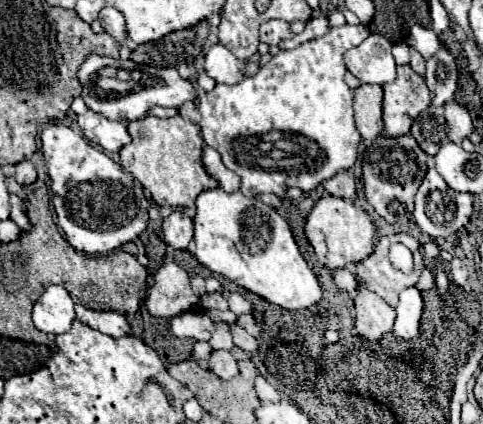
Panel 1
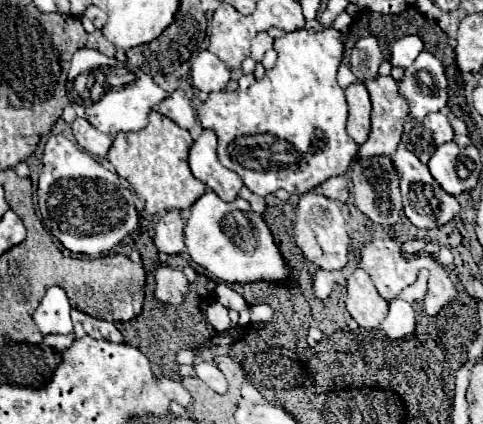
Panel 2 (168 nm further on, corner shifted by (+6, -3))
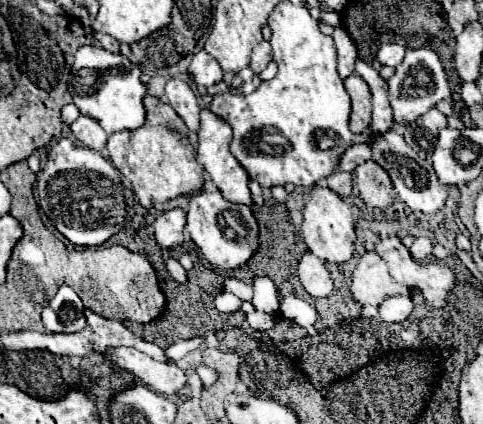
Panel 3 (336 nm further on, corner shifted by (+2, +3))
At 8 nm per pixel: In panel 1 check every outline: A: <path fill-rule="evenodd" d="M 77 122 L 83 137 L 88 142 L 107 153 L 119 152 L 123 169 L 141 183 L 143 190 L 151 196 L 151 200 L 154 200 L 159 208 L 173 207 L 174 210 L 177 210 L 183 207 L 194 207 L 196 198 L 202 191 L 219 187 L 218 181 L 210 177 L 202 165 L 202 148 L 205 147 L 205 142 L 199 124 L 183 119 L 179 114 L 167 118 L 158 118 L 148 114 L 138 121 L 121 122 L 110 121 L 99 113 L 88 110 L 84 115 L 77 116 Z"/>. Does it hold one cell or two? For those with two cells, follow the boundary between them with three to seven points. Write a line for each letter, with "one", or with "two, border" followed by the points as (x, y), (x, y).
A: two, border (127, 122), (126, 130), (130, 140), (119, 152)

